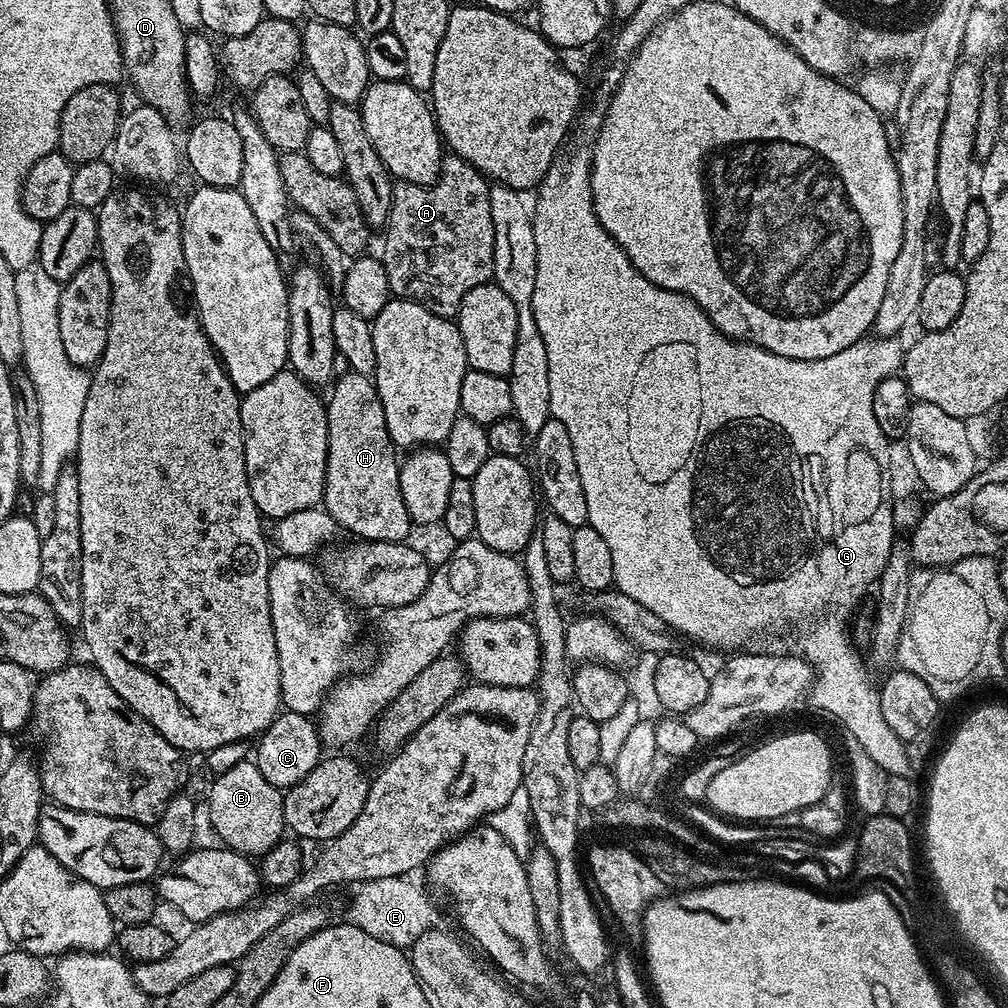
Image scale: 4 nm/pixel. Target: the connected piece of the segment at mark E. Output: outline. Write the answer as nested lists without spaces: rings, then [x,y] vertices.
[[[423,867],[406,870],[406,873],[393,877],[354,882],[348,886],[348,892],[351,892],[353,898],[346,916],[347,921],[360,930],[365,930],[372,938],[378,938],[401,950],[411,949],[417,938],[436,922],[434,908],[425,894],[424,884],[426,885],[426,872]]]

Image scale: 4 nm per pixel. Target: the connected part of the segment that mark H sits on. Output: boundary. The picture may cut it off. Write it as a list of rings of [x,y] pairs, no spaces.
[[[351,370],[344,372],[335,377],[334,383],[331,385],[332,393],[326,396],[327,414],[328,414],[328,457],[325,466],[325,486],[322,499],[322,507],[324,511],[331,514],[334,522],[341,529],[346,528],[348,531],[358,535],[363,541],[394,541],[403,543],[407,538],[410,530],[412,530],[412,519],[406,510],[406,502],[402,502],[402,486],[400,485],[400,460],[398,459],[398,449],[393,444],[390,434],[386,430],[386,410],[382,410],[382,398],[378,398],[378,390],[376,389],[372,376],[363,376]]]

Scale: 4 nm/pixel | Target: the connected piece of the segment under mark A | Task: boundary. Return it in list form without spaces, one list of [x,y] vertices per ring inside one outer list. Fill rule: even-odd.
[[[455,154],[445,155],[441,159],[440,175],[437,176],[433,184],[411,184],[409,180],[393,183],[388,223],[382,232],[382,235],[384,235],[382,259],[384,269],[386,270],[386,278],[388,279],[388,290],[393,297],[401,300],[412,300],[415,304],[420,304],[434,314],[452,318],[459,313],[462,306],[462,298],[466,298],[466,294],[470,294],[470,290],[474,290],[474,286],[482,286],[492,280],[492,267],[494,266],[494,218],[490,218],[489,187],[489,181],[478,169],[470,166],[470,162],[466,162],[462,157]]]

